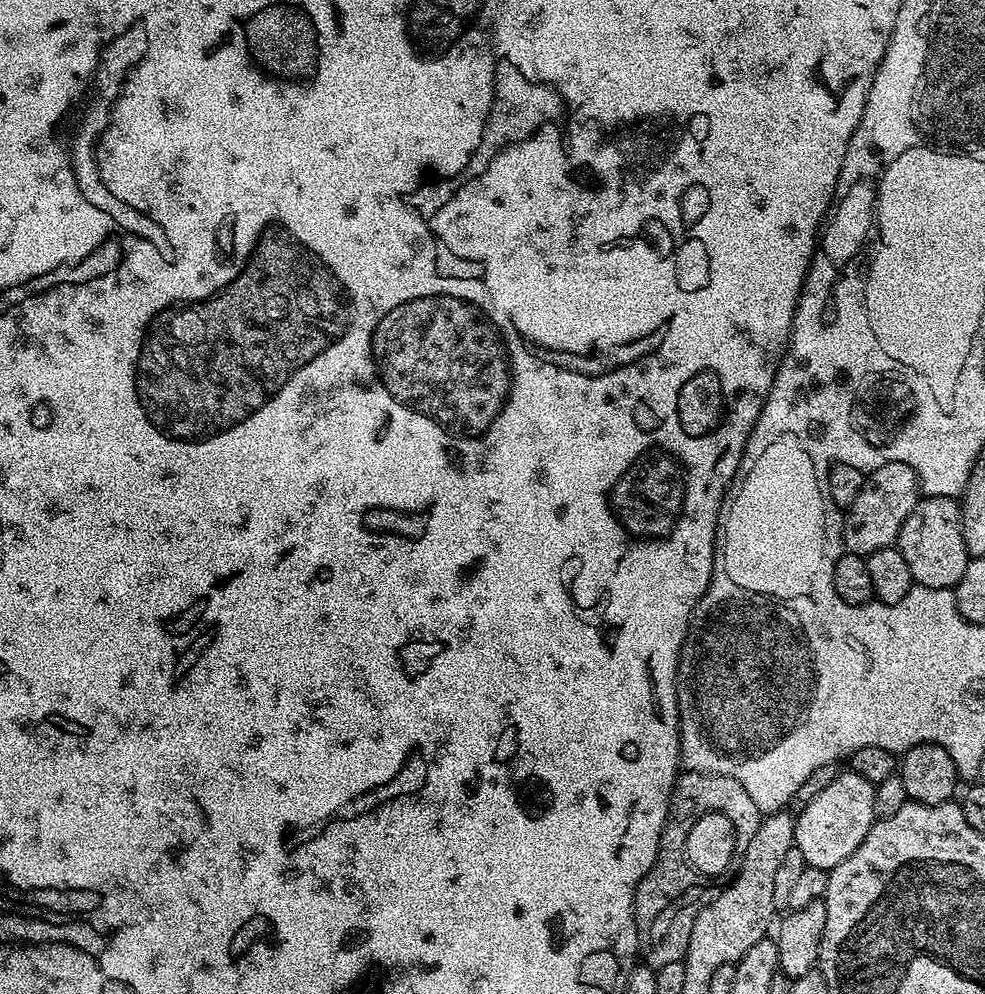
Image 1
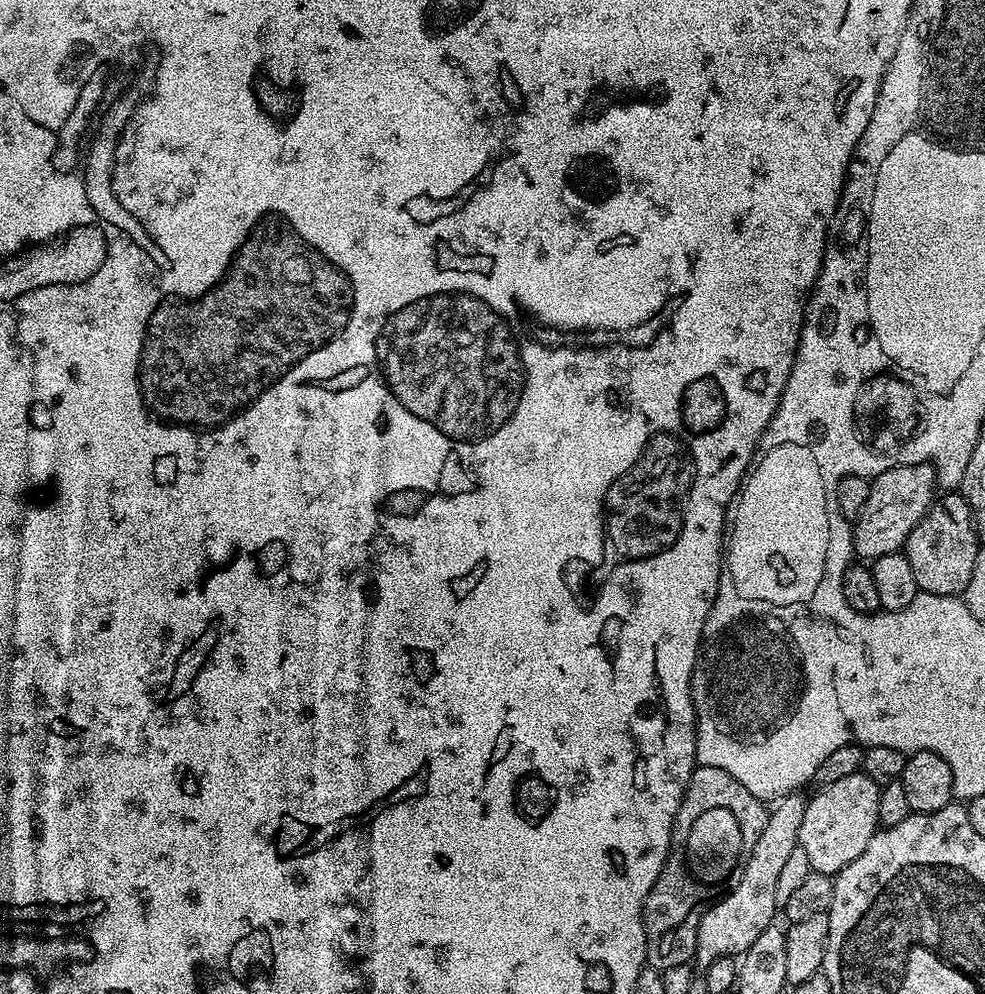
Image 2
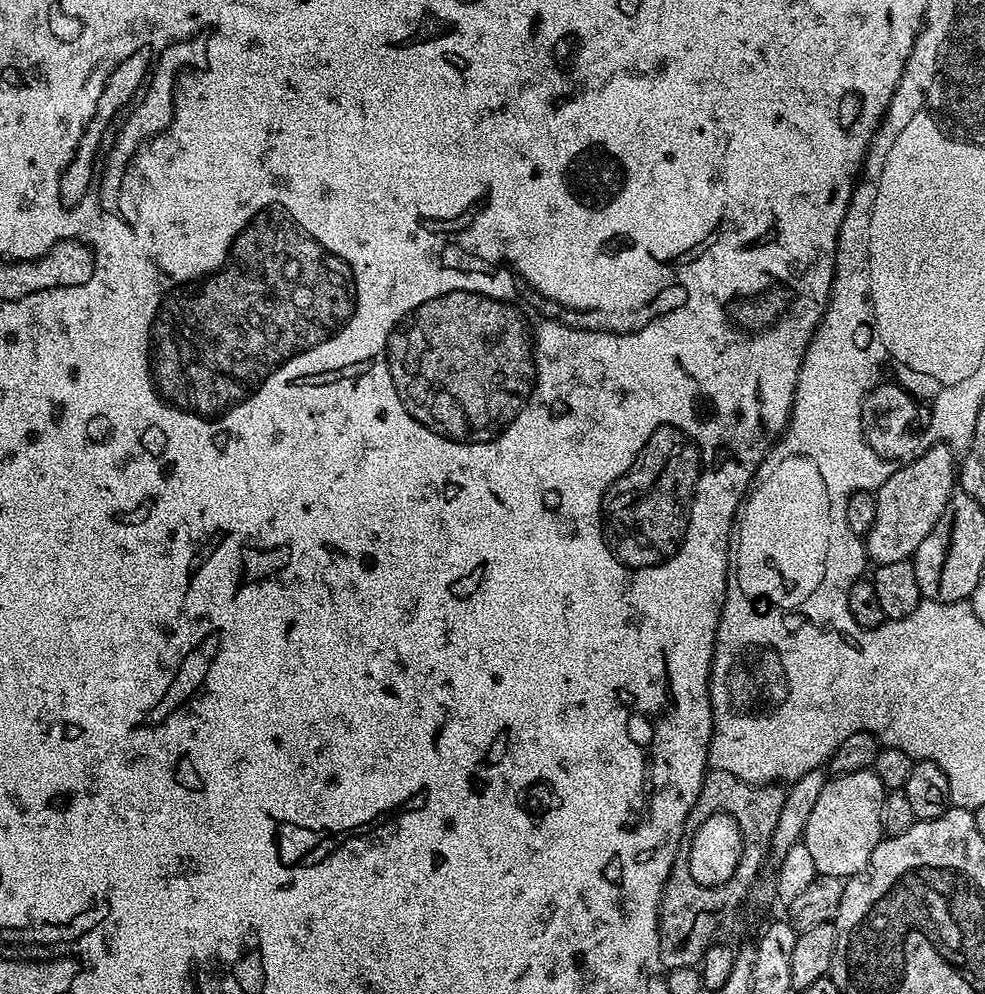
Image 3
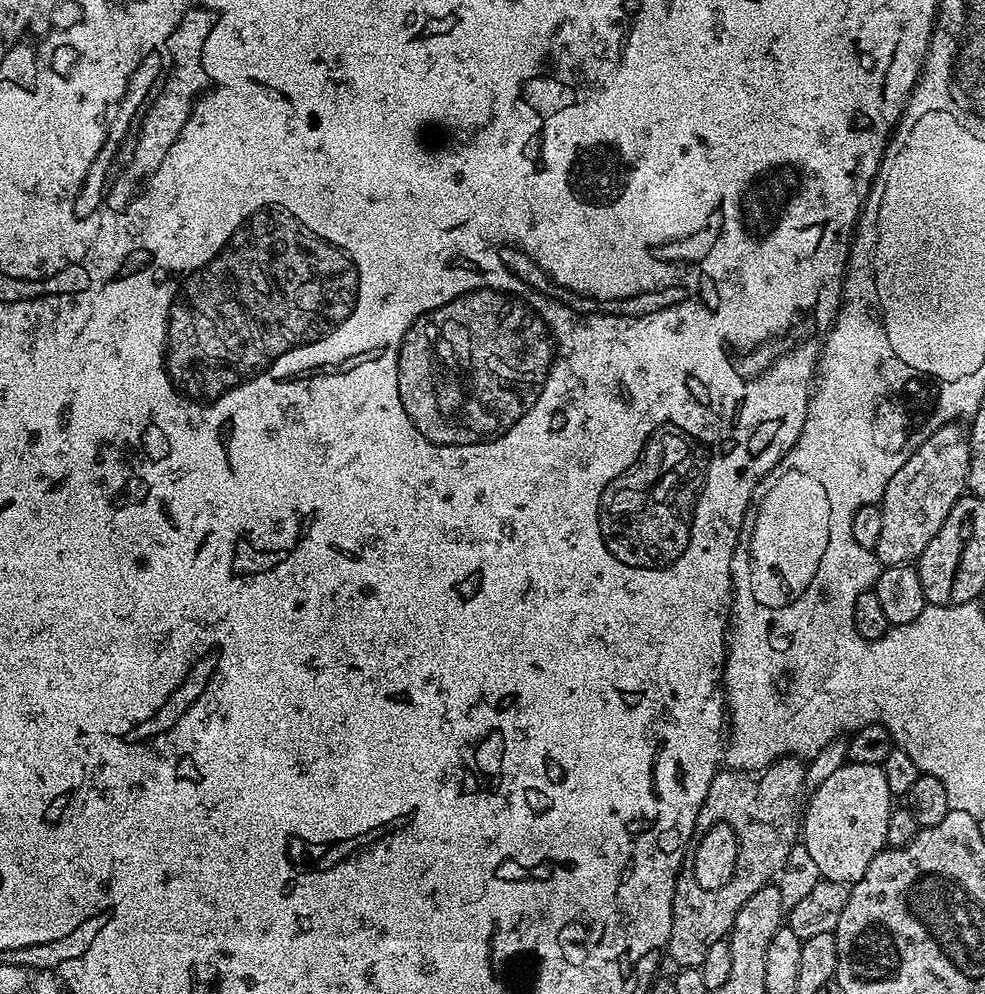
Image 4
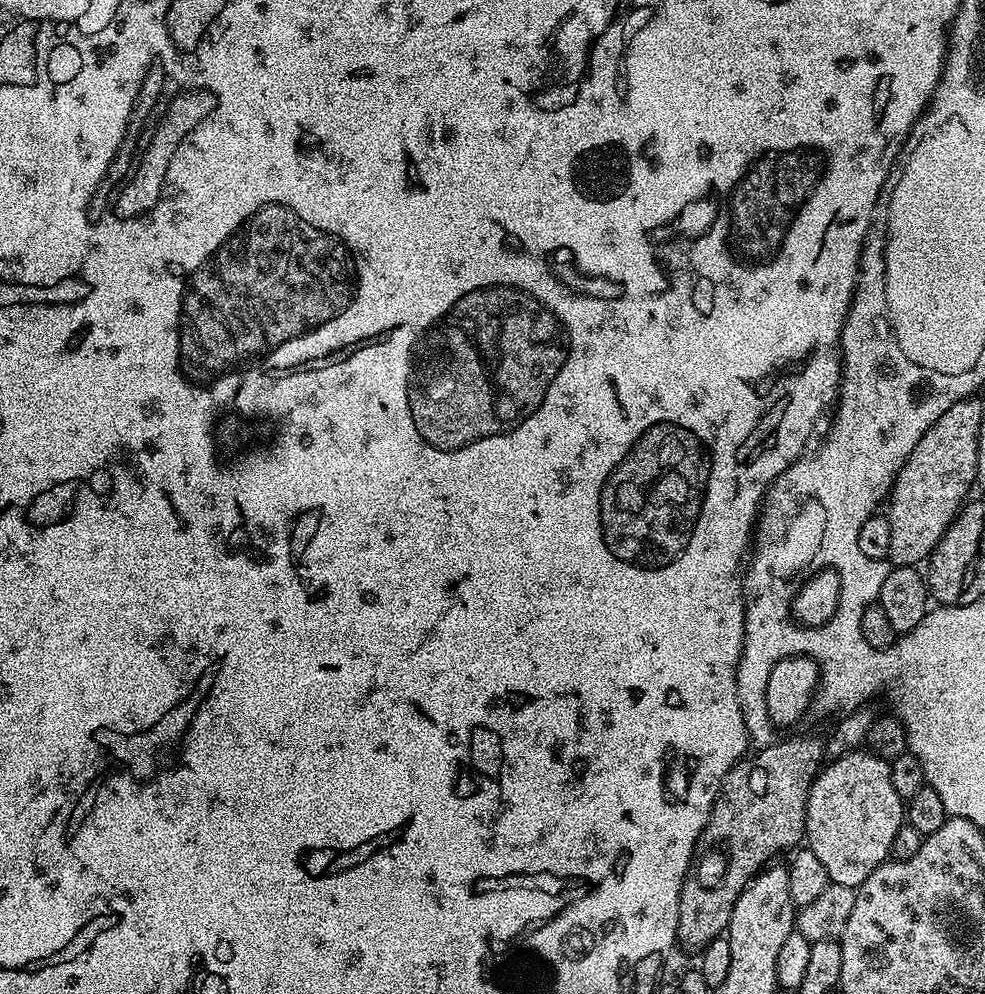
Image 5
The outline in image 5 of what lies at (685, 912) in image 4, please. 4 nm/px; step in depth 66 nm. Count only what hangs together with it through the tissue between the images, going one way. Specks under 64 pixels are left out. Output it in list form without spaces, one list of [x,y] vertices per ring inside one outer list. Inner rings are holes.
[[[792,736],[789,740],[777,739],[775,742],[759,749],[756,757],[739,761],[722,782],[720,793],[716,796],[714,806],[710,810],[710,818],[700,835],[700,844],[704,846],[720,846],[724,840],[723,851],[726,853],[728,865],[724,881],[716,888],[704,889],[695,878],[685,883],[680,895],[678,910],[678,930],[676,939],[688,948],[703,950],[715,936],[725,935],[730,914],[734,910],[734,902],[746,890],[746,886],[761,872],[769,862],[775,861],[779,852],[787,853],[795,849],[805,839],[804,823],[806,822],[806,806],[808,795],[812,789],[812,781],[820,773],[825,763],[824,740],[816,736]]]

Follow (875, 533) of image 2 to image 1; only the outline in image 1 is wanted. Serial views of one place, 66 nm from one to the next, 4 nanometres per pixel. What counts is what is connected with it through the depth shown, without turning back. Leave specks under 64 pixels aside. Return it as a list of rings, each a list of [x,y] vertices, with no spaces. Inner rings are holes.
[[[890,462],[881,468],[873,468],[870,479],[854,498],[854,502],[843,513],[844,552],[853,552],[856,556],[868,557],[874,550],[893,547],[914,506],[922,498],[920,479],[906,462]]]

